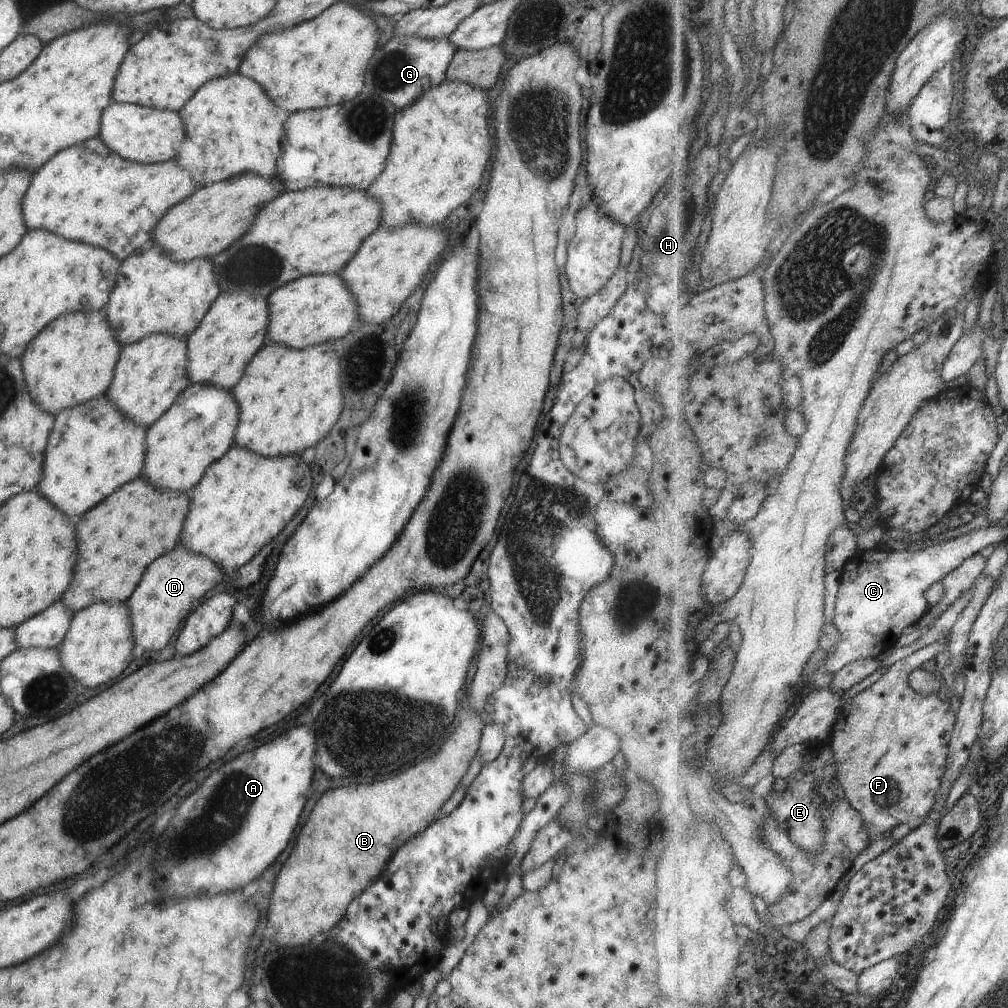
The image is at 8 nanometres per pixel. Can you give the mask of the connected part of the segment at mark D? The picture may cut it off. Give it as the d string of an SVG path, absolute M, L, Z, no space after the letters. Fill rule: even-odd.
M175 546L171 552L153 560L143 572L131 598L125 602L134 646L141 646L145 651L163 648L179 628L181 620L195 606L196 600L221 582L224 573L210 558L199 553L191 554L181 546Z

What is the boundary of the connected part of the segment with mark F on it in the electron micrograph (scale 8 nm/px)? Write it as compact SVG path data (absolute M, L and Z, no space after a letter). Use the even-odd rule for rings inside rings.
M948 636L945 641L933 643L896 662L870 687L846 699L834 726L831 746L838 762L838 782L850 805L862 814L873 840L899 824L907 824L911 830L921 826L941 788L958 715L953 712L949 701L941 700L937 693L926 695L916 691L910 685L910 674L921 668L927 660L933 660L939 652L943 652L945 646L947 649L947 641Z

